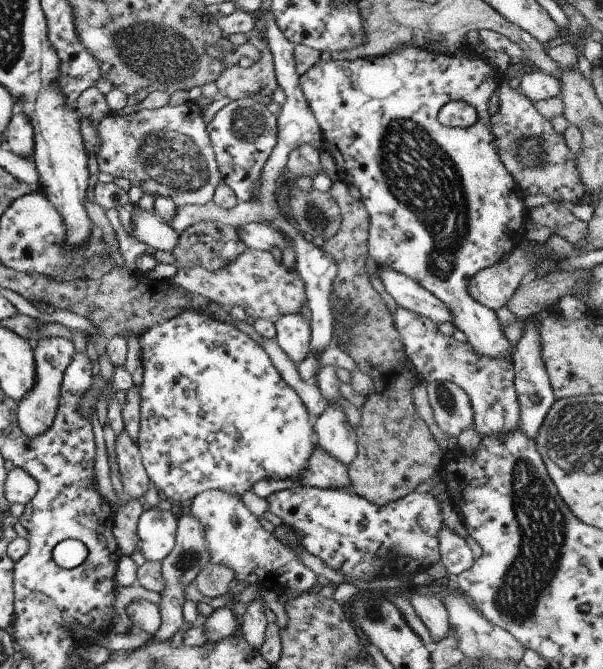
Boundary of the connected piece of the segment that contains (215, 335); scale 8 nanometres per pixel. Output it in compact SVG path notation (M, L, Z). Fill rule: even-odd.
M185 311L171 320L152 326L140 337L137 337L137 340L140 346L143 372L141 385L138 388L140 419L135 443L148 479L165 494L171 503L191 500L196 494L211 489L242 495L251 488L252 484L263 479L296 481L300 477L302 470L306 467L307 459L312 453L312 446L315 445L313 421L299 396L283 382L262 346L258 346L247 334L233 325L219 322L197 311Z

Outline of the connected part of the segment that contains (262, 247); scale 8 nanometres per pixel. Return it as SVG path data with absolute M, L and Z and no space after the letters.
M266 221L248 222L235 228L239 240L246 248L269 252L271 248L280 248L281 251L289 244L288 240L279 231L275 230Z

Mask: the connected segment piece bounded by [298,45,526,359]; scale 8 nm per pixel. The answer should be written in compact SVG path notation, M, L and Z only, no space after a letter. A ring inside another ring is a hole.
M403 45L391 49L383 56L374 56L373 58L347 60L327 60L317 61L305 73L298 76L299 86L302 90L307 106L314 114L315 120L319 125L323 148L329 150L329 154L333 156L334 162L338 169L342 169L349 184L353 184L360 192L358 198L368 212L368 239L367 250L368 255L375 260L377 266L381 270L387 268L395 272L404 274L414 281L417 281L425 290L428 290L441 303L446 304L451 311L452 322L456 330L461 330L465 335L467 343L469 343L477 354L486 356L488 359L503 358L512 356L514 344L511 344L502 331L495 316L495 311L485 308L482 304L473 300L468 294L468 282L470 278L482 268L487 268L495 261L503 258L513 247L521 240L520 234L524 232L523 226L526 220L525 207L523 206L523 192L517 188L512 176L507 172L505 166L498 157L496 151L495 137L487 123L488 100L496 94L499 86L499 74L492 68L477 51L465 46L453 53L441 52L436 53L424 48L414 47L411 45ZM449 101L463 101L470 104L476 109L477 120L468 127L448 127L442 125L437 120L439 109Z

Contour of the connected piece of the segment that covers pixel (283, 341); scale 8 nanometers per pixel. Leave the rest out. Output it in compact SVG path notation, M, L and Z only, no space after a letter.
M299 314L283 315L274 323L274 341L298 365L310 352L310 326Z

